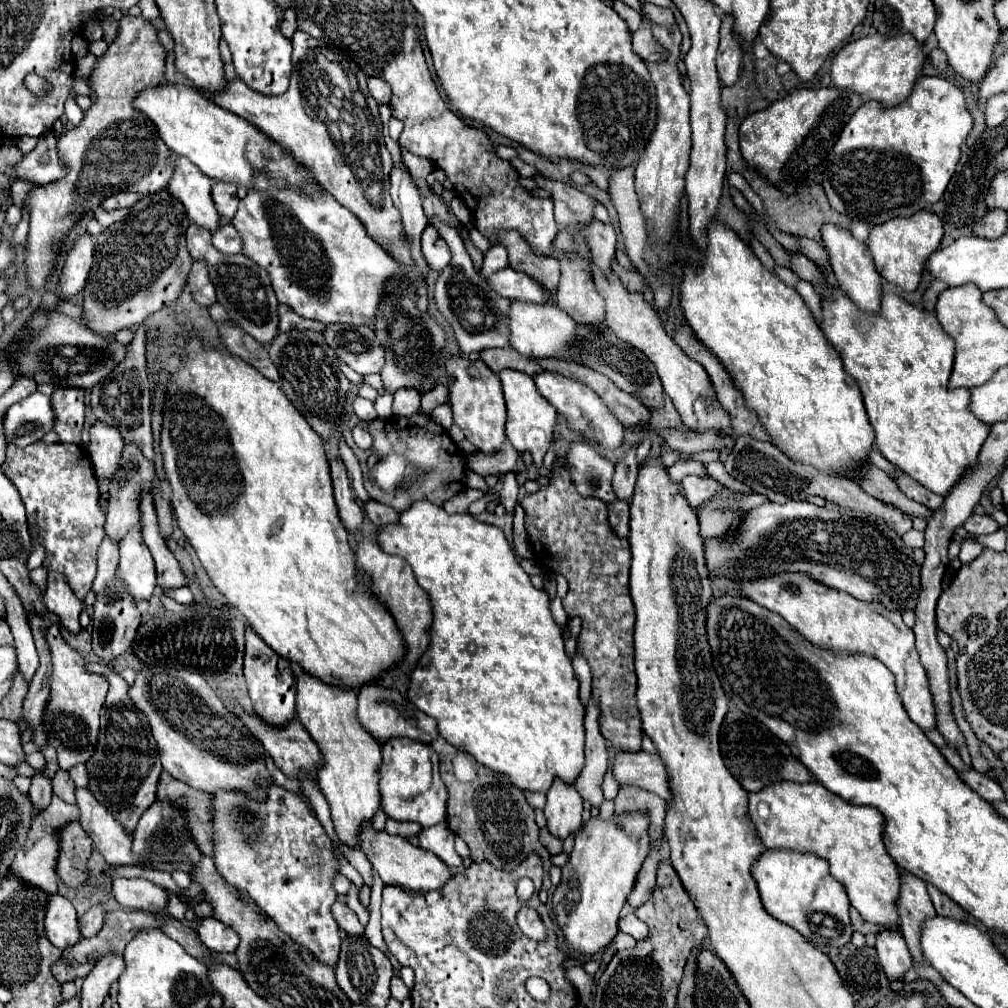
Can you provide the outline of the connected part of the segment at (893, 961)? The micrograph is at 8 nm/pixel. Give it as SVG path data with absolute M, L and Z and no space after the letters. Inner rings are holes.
M881 929L875 949L877 949L877 957L879 957L879 963L881 963L887 979L903 981L905 973L913 965L913 959L911 959L911 953L909 953L907 943L901 937L901 933L899 931L891 933L887 929Z

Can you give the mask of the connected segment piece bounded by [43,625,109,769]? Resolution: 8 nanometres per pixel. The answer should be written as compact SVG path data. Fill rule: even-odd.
M51 625L45 631L45 639L51 645L53 673L51 673L49 705L43 715L43 725L49 727L45 729L45 733L49 743L57 749L61 769L71 769L77 763L87 763L89 755L93 755L93 747L97 747L99 711L105 703L109 683L103 675L87 671L83 657L67 645L57 625Z

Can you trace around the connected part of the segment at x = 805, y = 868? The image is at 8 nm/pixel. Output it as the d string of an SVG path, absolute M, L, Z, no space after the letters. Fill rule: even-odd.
M765 851L753 865L761 899L769 915L797 929L815 947L845 947L851 941L853 925L849 919L851 903L841 881L833 879L829 865L813 853Z

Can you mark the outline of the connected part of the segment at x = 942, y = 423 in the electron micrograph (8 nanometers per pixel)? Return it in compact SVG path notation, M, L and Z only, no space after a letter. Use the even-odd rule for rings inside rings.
M835 285L829 297L823 299L821 329L831 345L839 351L845 371L861 387L869 423L875 429L875 447L903 473L911 475L929 491L945 497L955 483L959 483L961 477L977 465L977 455L991 431L991 425L985 425L969 411L969 389L951 391L947 387L953 369L955 343L943 333L935 313L921 311L895 293L883 293L881 313L871 315L855 307L849 297L845 299L843 291Z

